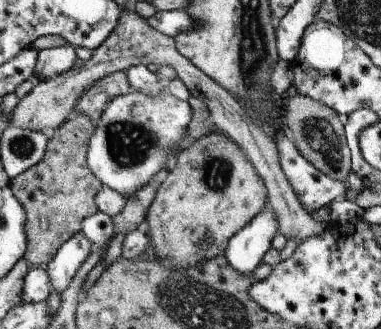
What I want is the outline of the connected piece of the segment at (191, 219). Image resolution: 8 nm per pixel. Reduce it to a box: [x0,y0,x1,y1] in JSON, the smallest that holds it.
[143,129,268,268]

